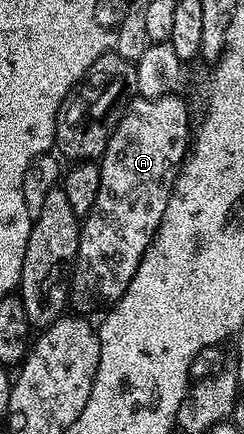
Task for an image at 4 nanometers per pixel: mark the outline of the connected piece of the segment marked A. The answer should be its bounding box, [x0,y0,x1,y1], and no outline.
[70,95,190,314]

